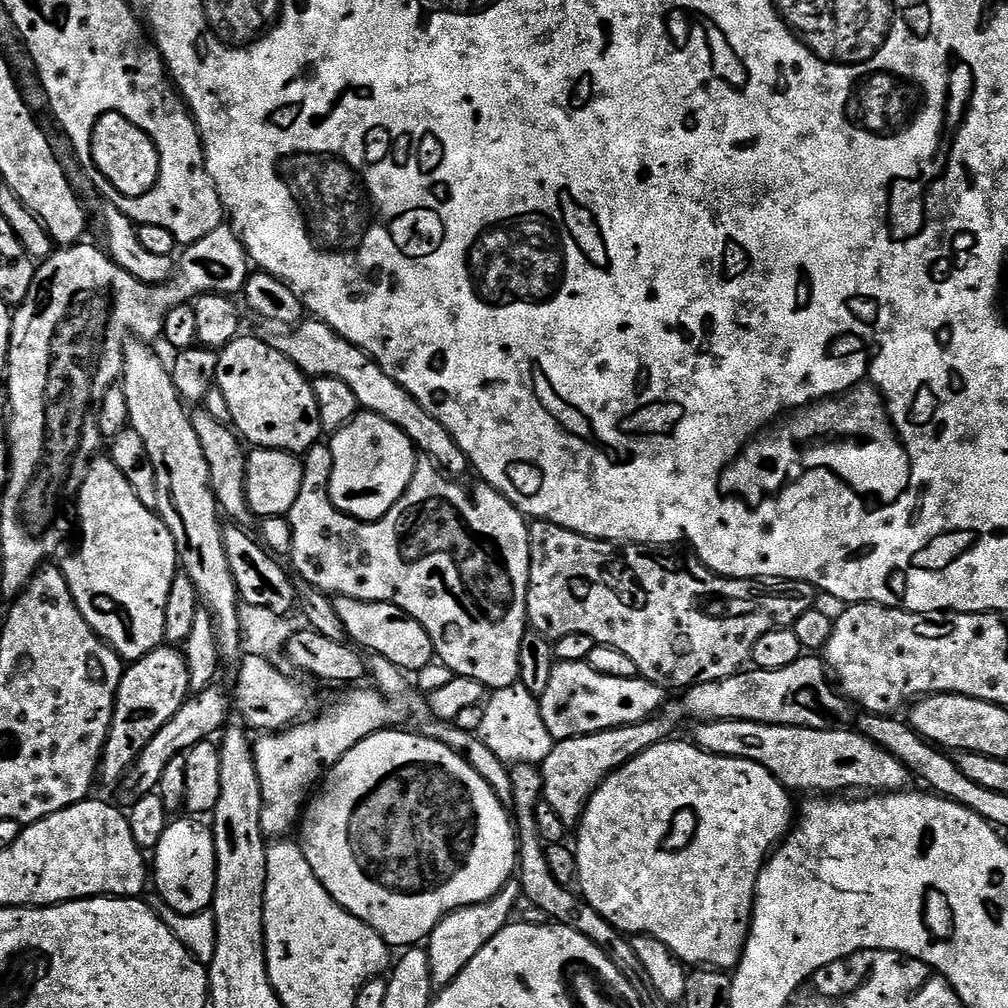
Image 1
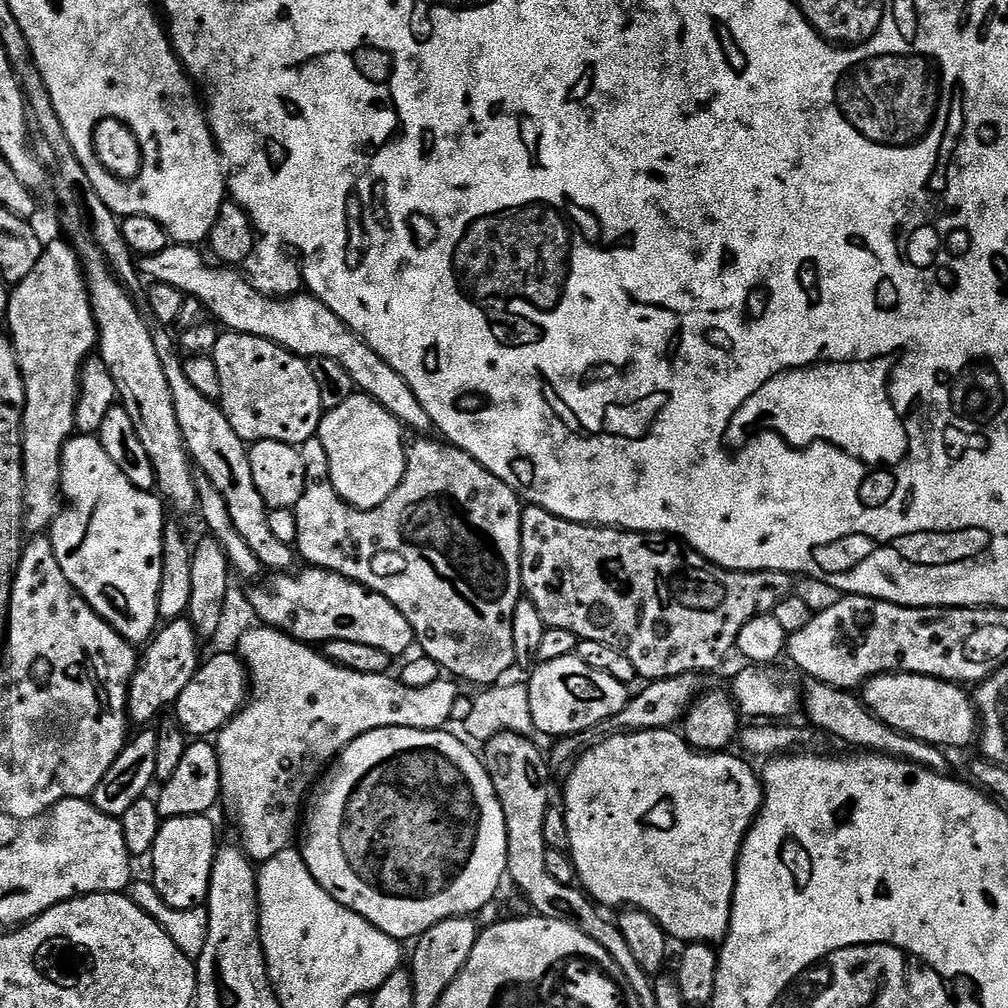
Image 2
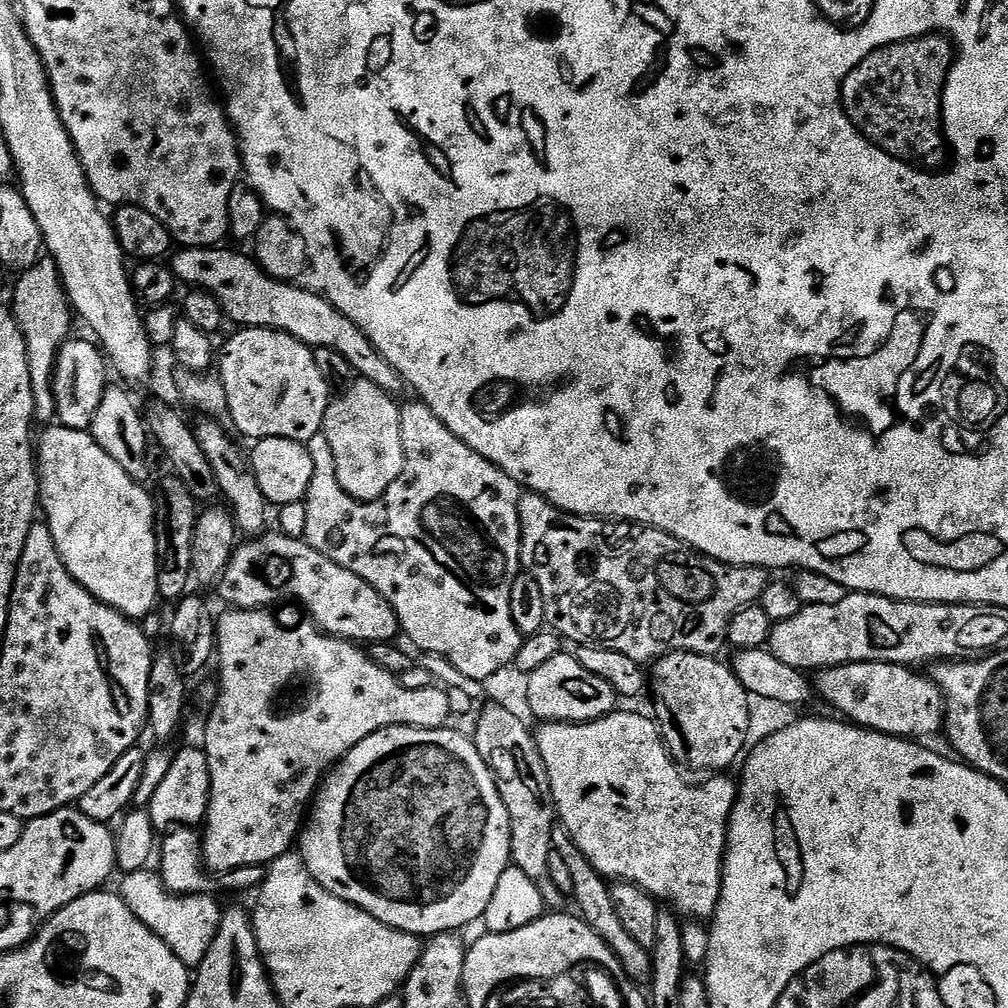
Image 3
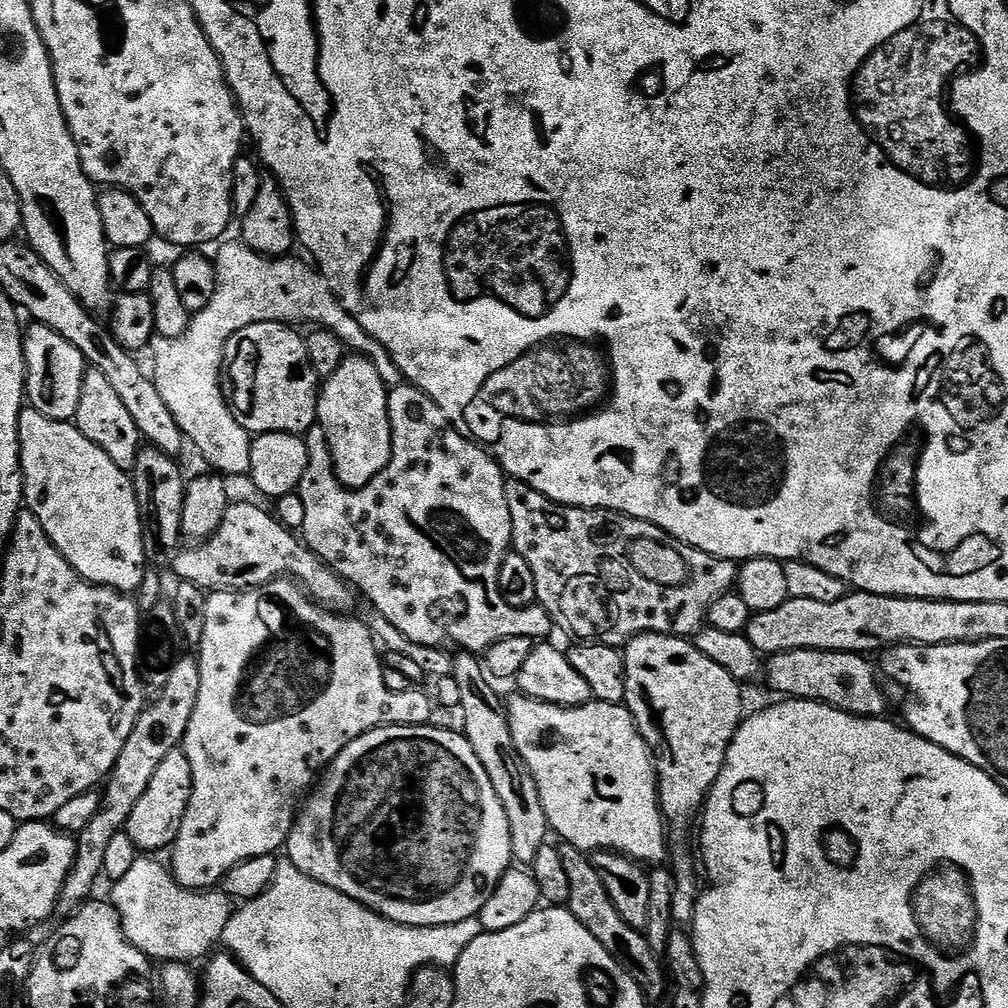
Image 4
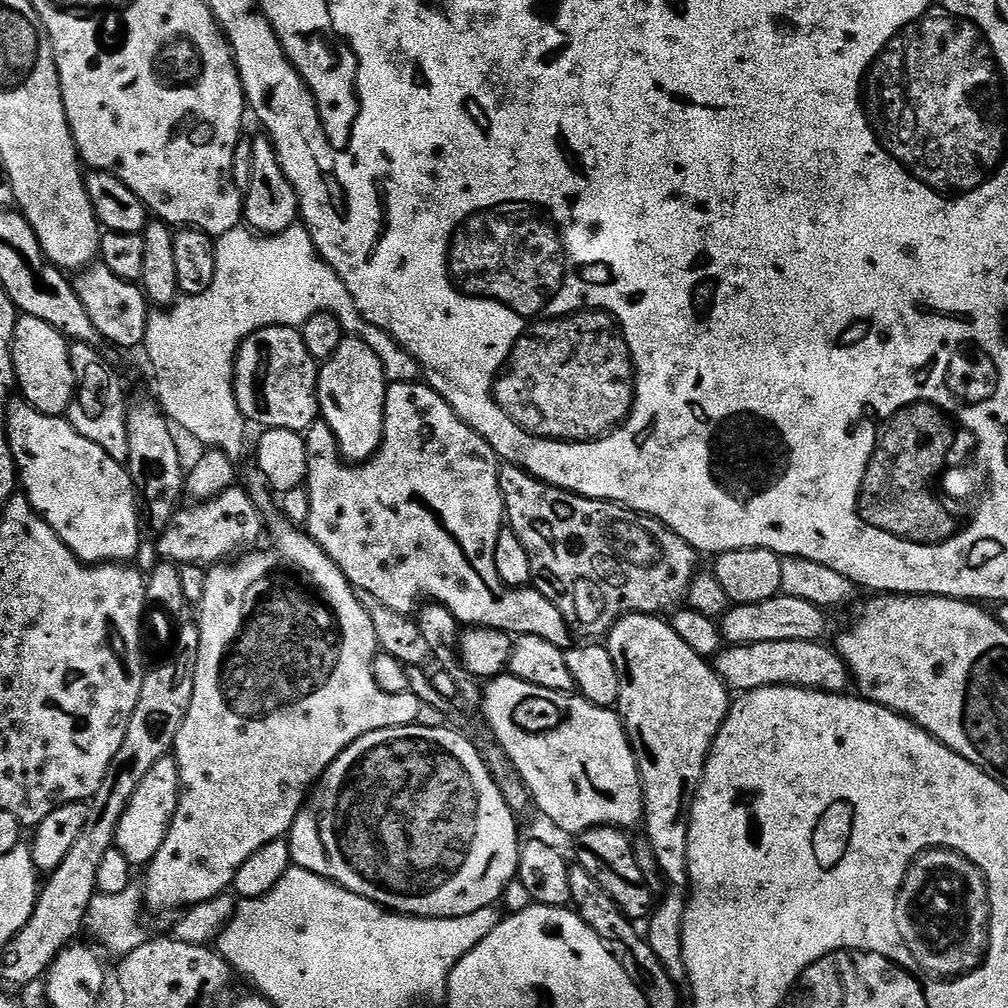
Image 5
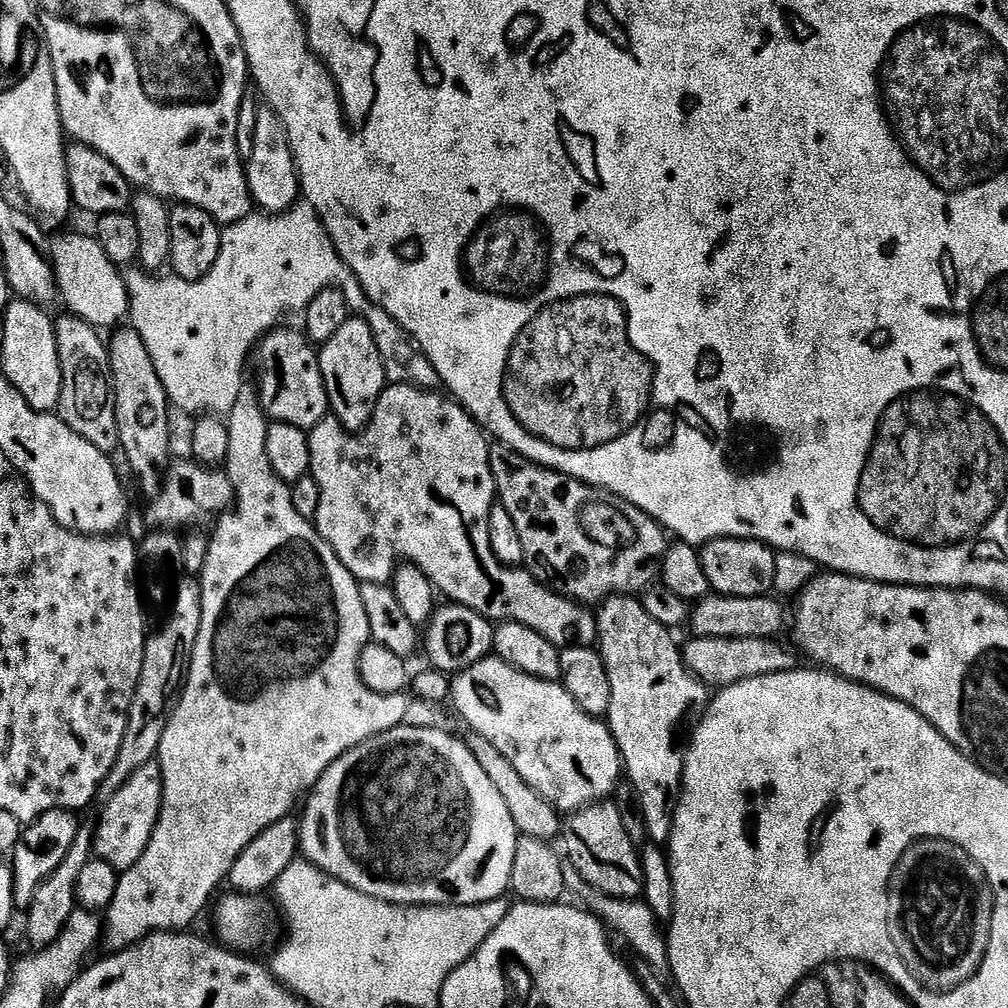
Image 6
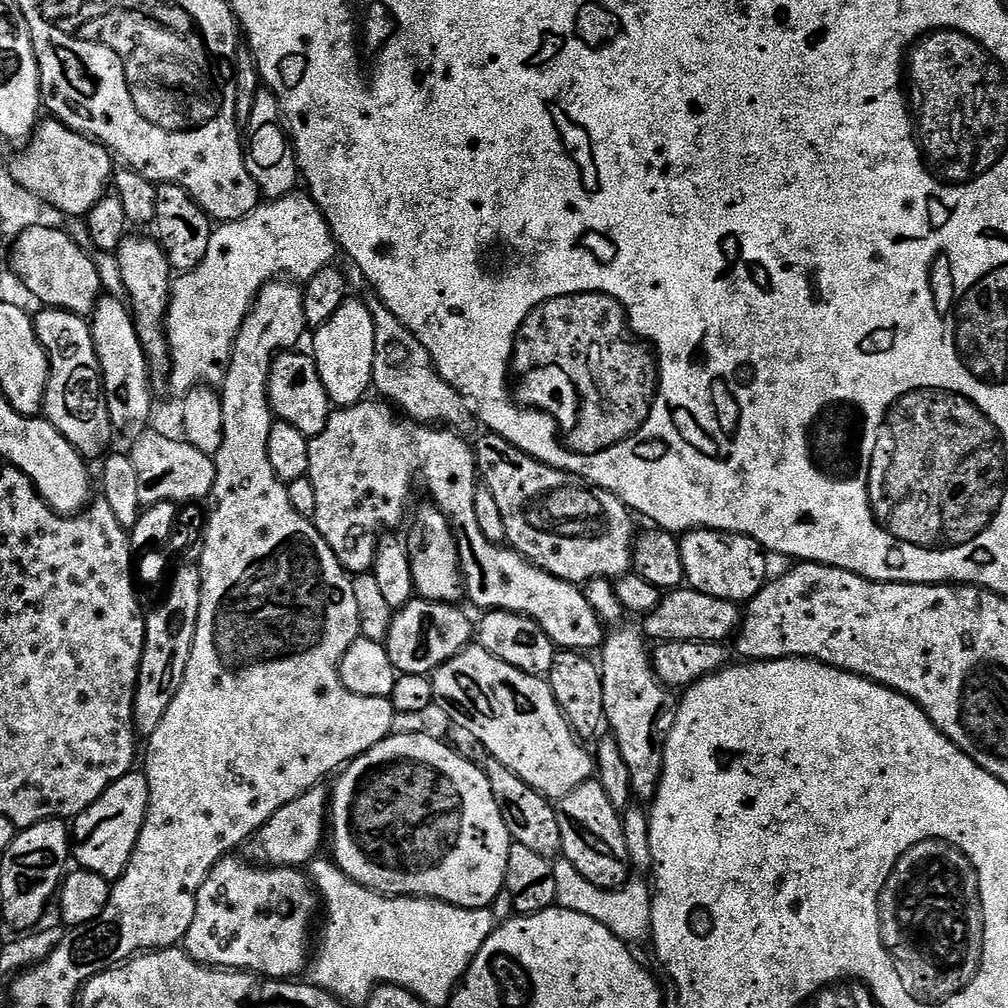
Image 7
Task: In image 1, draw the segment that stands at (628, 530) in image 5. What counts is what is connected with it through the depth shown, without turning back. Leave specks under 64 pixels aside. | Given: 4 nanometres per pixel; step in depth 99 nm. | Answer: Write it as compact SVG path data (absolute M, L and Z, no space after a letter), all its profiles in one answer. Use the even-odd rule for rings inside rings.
M549 520L535 521L535 523L529 527L528 537L530 538L530 570L528 571L528 624L530 625L531 631L537 632L539 636L545 636L550 642L561 640L566 634L586 634L590 638L594 638L597 642L597 645L603 646L605 648L613 648L622 654L626 654L626 658L630 658L630 662L634 662L637 673L639 673L643 679L649 680L650 682L654 682L655 684L661 686L669 686L668 684L673 684L673 686L676 687L676 690L691 688L693 684L714 682L715 680L721 680L722 678L730 678L736 672L741 671L741 669L743 669L745 665L751 661L754 642L756 642L758 638L762 636L762 634L766 634L775 628L791 628L792 625L796 623L796 620L802 616L802 614L806 614L806 610L813 608L813 604L815 603L818 595L817 589L813 588L812 585L807 584L806 582L798 582L797 580L767 580L764 578L759 580L733 580L730 576L720 576L716 572L711 572L711 570L709 570L703 562L696 559L695 555L687 554L688 556L683 556L682 553L676 552L680 550L669 550L664 546L653 546L650 544L626 544L623 542L617 542L615 540L595 540L589 536L583 536L577 532L566 530L557 524L552 524Z

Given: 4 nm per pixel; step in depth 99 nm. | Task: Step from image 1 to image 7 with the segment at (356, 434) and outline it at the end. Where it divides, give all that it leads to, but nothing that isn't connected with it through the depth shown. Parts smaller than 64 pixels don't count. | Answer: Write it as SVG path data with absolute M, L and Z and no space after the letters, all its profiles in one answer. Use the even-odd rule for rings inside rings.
M349 298L326 326L315 329L311 355L318 366L322 386L336 408L349 408L369 395L376 363L376 327L367 303Z

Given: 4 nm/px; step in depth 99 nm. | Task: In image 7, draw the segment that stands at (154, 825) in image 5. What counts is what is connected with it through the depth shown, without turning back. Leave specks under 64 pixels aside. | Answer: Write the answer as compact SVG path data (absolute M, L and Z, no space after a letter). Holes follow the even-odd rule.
M133 770L123 776L121 780L114 781L105 792L98 797L90 807L75 817L70 824L70 852L81 869L94 874L102 874L110 882L115 882L124 877L134 848L138 846L138 836L142 834L144 819L148 813L150 802L150 786L148 778L143 771Z

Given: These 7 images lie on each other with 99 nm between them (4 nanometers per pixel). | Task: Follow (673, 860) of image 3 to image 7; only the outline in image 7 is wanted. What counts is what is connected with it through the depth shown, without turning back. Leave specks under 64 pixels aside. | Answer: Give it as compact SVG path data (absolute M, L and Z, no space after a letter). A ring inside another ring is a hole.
M469 646L447 660L442 667L431 673L430 679L436 690L436 700L448 707L453 722L465 728L474 739L481 740L488 747L487 755L491 759L508 767L522 782L529 784L548 800L559 802L563 796L593 779L597 771L593 753L584 749L587 747L568 724L547 679L518 670L494 658L494 654L479 646Z

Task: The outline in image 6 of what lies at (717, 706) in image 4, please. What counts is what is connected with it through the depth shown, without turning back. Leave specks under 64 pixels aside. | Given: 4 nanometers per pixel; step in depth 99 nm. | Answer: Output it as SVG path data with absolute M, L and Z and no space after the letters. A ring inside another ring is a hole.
M608 597L595 618L598 651L611 686L606 723L619 748L626 780L636 791L634 799L640 804L648 839L664 846L672 833L673 805L682 791L684 752L678 734L692 712L707 707L710 692L685 666L671 629L655 622L637 597Z

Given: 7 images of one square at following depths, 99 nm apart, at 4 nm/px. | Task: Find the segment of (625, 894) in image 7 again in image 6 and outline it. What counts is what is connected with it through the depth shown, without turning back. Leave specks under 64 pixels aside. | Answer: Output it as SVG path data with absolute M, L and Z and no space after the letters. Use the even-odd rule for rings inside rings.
M565 863L562 878L564 879L565 889L569 893L573 892L581 900L577 901L593 916L603 921L613 933L616 931L640 955L639 959L652 967L652 972L663 984L675 985L674 970L670 966L670 958L668 957L668 941L662 931L661 921L657 920L650 910L650 906L644 903L643 899L619 900L613 896L604 896L602 893L597 892L595 888L591 888L580 877L578 870L574 870L574 866L569 863Z

